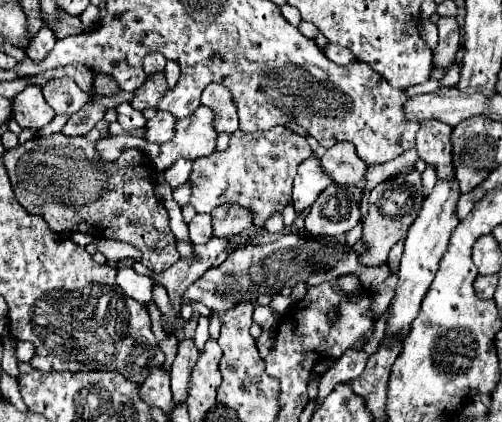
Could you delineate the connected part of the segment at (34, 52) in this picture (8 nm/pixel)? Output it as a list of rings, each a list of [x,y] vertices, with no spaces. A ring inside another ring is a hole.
[[[42,24],[42,28],[40,28],[40,32],[32,38],[32,42],[30,42],[30,46],[28,46],[28,56],[32,58],[32,60],[42,60],[42,58],[46,58],[46,54],[54,48],[54,44],[56,44],[56,34],[54,34],[54,30],[48,26],[48,24]]]

